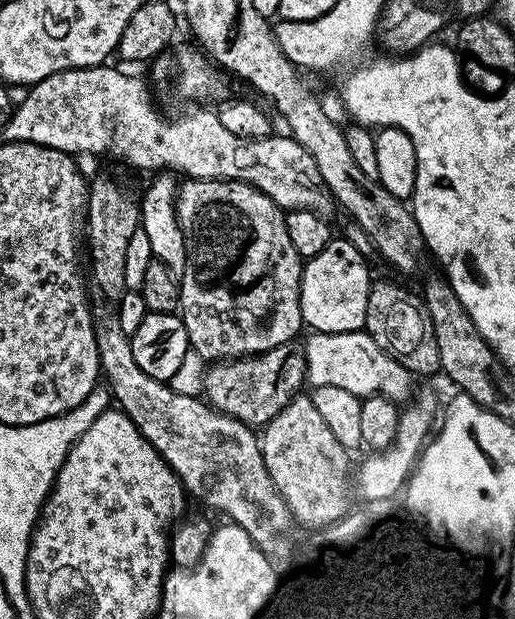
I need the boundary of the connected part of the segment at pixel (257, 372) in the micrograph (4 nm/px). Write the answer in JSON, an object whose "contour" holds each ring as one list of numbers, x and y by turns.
{"contour":[[296,344,270,348,246,358,220,360,209,366,212,367,204,378,202,391,208,405,253,428,263,428,270,420,274,420,274,416,278,416,278,412,290,404,293,396,301,393,306,382,304,352]]}

